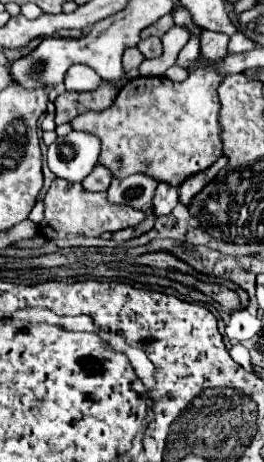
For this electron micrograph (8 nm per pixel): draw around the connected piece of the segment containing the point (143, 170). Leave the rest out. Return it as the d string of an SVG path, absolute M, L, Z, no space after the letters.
M203 32L199 36L201 58L205 66L189 72L185 82L171 82L169 78L135 78L121 88L113 108L105 112L87 112L71 120L71 128L79 132L89 132L101 140L99 164L105 166L113 178L127 178L131 174L145 174L155 178L157 182L165 182L169 186L181 186L189 176L207 170L215 160L221 158L221 126L219 126L219 96L217 88L223 76L217 72L217 64L227 54L229 38L221 32Z

